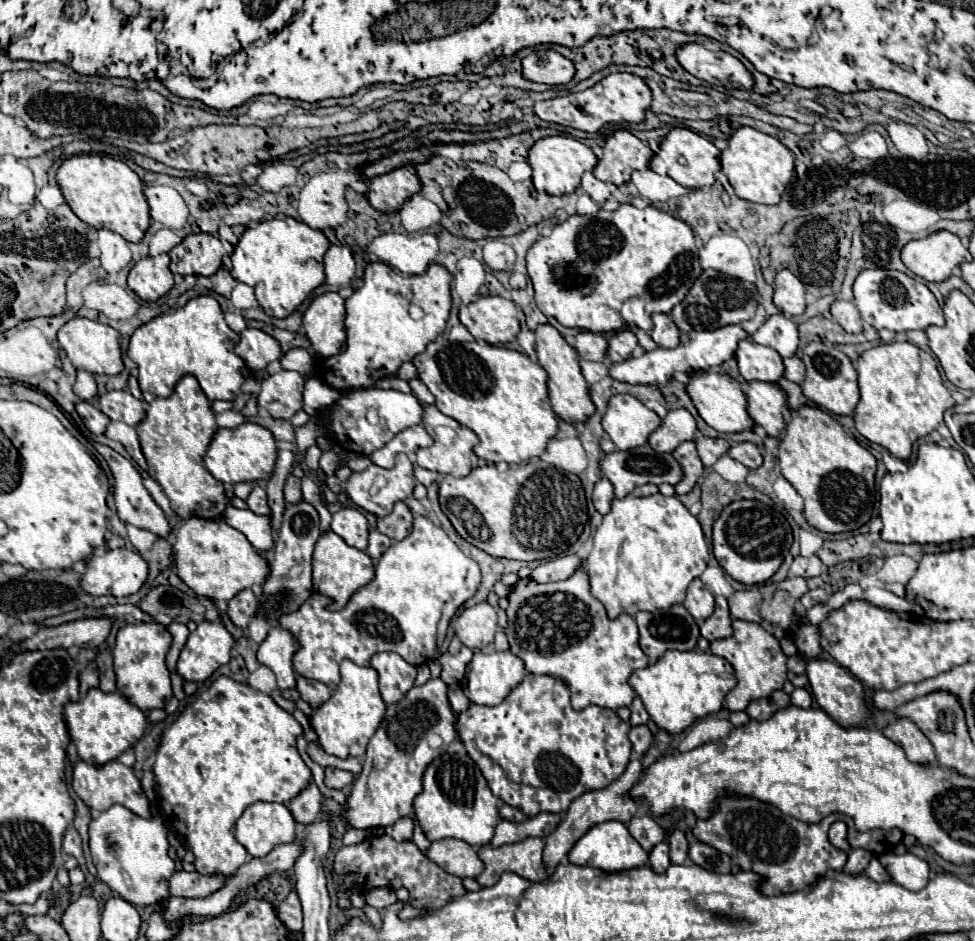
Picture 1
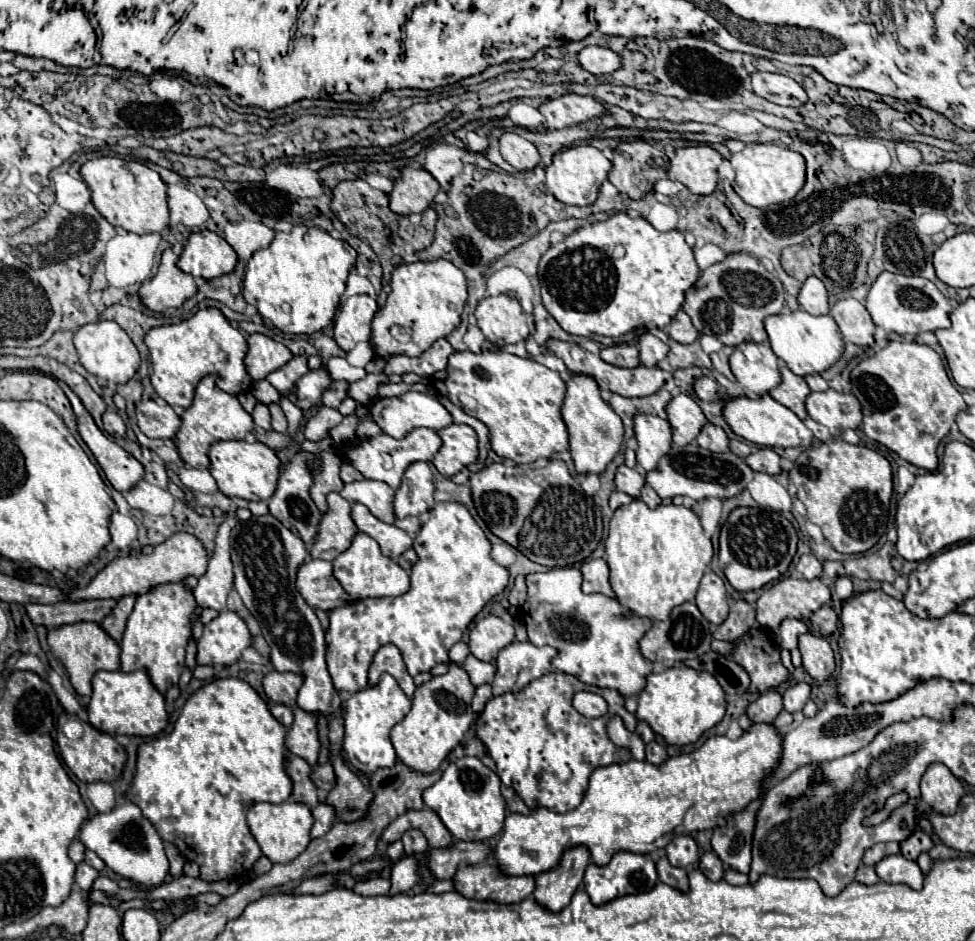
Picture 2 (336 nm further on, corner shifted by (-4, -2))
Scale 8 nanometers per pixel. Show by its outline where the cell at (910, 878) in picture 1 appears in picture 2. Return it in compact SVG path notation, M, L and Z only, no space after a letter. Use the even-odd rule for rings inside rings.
M893 854L893 856L883 858L875 866L875 872L883 882L901 882L901 884L911 886L913 890L923 888L923 872L919 870L917 862L907 860L901 854Z

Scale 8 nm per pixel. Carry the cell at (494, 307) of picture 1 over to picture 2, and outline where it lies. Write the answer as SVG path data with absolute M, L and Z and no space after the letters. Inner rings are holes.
M499 294L483 298L475 308L475 318L483 336L497 346L517 344L529 336L527 314L513 296Z

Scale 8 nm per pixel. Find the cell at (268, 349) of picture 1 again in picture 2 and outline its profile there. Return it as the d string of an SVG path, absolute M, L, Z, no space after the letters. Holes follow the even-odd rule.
M251 334L247 338L247 344L249 344L249 350L247 350L243 362L253 380L265 378L269 372L281 368L285 362L289 362L293 358L293 354L289 352L287 346L267 338L263 334Z

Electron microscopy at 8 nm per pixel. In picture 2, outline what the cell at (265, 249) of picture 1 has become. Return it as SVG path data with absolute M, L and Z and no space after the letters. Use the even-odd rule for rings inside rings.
M293 226L289 232L275 232L269 248L257 250L245 268L243 296L263 318L269 318L285 334L313 334L333 320L345 280L357 252L345 242L331 238L313 226Z

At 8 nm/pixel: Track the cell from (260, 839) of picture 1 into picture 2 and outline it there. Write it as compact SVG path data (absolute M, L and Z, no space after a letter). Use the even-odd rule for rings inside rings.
M285 800L281 804L253 804L247 812L247 824L251 828L253 838L257 840L263 856L267 856L273 864L281 862L291 862L295 860L311 842L309 830L313 826L313 816L309 806L295 802L295 800Z

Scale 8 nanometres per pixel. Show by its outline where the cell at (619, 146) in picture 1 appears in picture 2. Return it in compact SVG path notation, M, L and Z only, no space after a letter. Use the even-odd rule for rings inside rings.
M645 140L619 142L613 154L609 182L631 200L643 198L655 180L667 178L669 158Z

